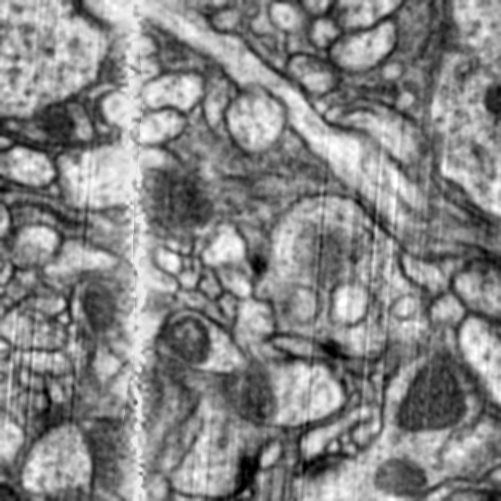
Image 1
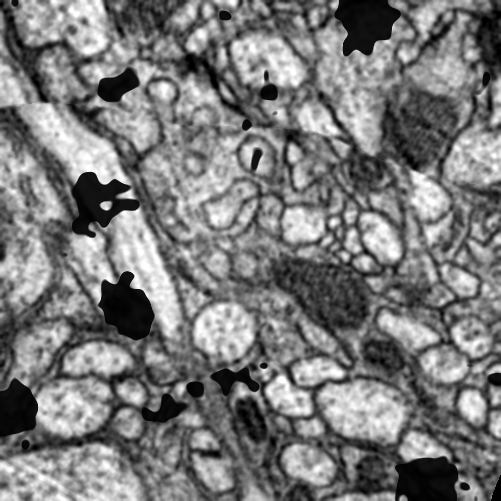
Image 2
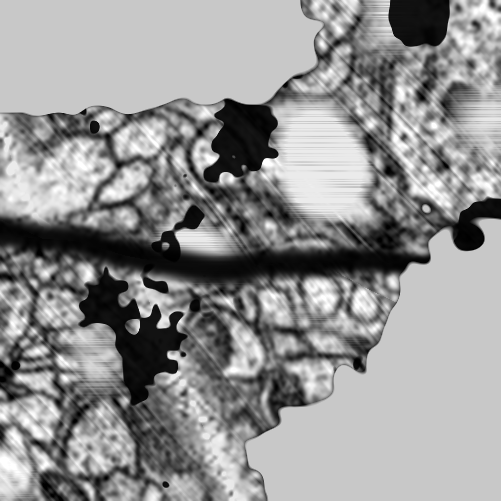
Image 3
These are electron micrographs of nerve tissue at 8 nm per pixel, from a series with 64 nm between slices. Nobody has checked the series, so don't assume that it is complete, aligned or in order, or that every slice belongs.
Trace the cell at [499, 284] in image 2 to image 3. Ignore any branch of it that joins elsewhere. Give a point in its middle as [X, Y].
[56, 310]

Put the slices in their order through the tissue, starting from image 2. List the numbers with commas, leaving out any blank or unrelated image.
2, 1, 3

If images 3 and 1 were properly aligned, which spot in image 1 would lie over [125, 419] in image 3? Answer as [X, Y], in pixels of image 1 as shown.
[83, 440]

